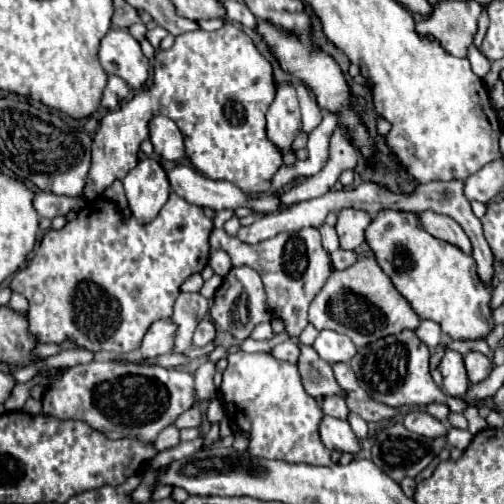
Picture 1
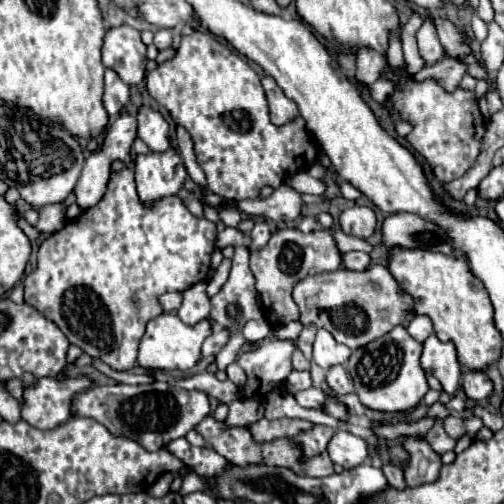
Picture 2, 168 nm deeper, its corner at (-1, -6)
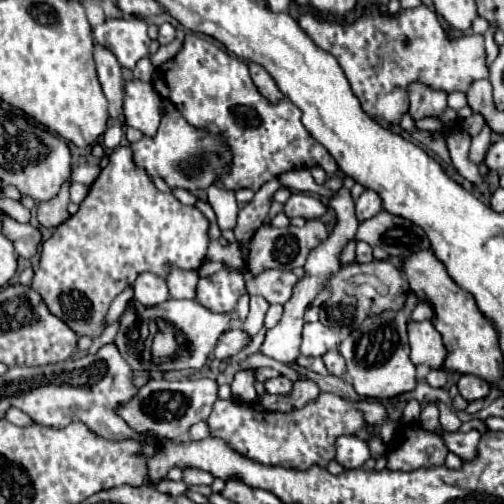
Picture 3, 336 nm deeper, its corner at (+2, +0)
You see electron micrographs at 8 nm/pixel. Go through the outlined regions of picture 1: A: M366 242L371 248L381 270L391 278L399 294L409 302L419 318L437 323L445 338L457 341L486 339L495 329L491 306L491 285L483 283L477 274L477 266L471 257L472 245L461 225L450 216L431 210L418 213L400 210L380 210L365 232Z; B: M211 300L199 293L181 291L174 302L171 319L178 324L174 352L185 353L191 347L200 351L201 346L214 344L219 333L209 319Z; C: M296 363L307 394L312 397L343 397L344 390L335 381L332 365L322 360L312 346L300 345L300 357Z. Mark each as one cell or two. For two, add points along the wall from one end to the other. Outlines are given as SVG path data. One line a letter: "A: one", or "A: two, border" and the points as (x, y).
A: two, border (417, 213), (417, 224), (422, 229), (469, 254)
B: two, border (207, 317), (196, 326), (191, 338), (192, 346)
C: one

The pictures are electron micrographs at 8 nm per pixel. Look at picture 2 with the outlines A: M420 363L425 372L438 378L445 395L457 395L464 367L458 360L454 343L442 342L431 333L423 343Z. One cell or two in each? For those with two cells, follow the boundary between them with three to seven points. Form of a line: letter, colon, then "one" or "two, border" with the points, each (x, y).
A: one

